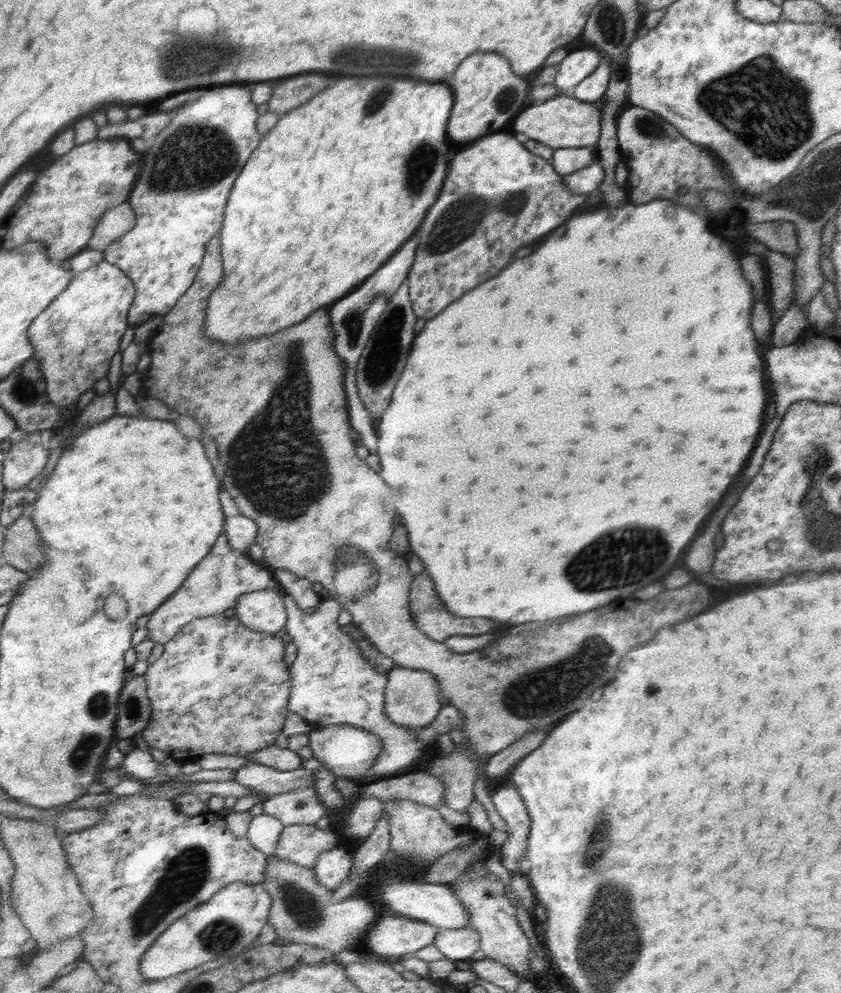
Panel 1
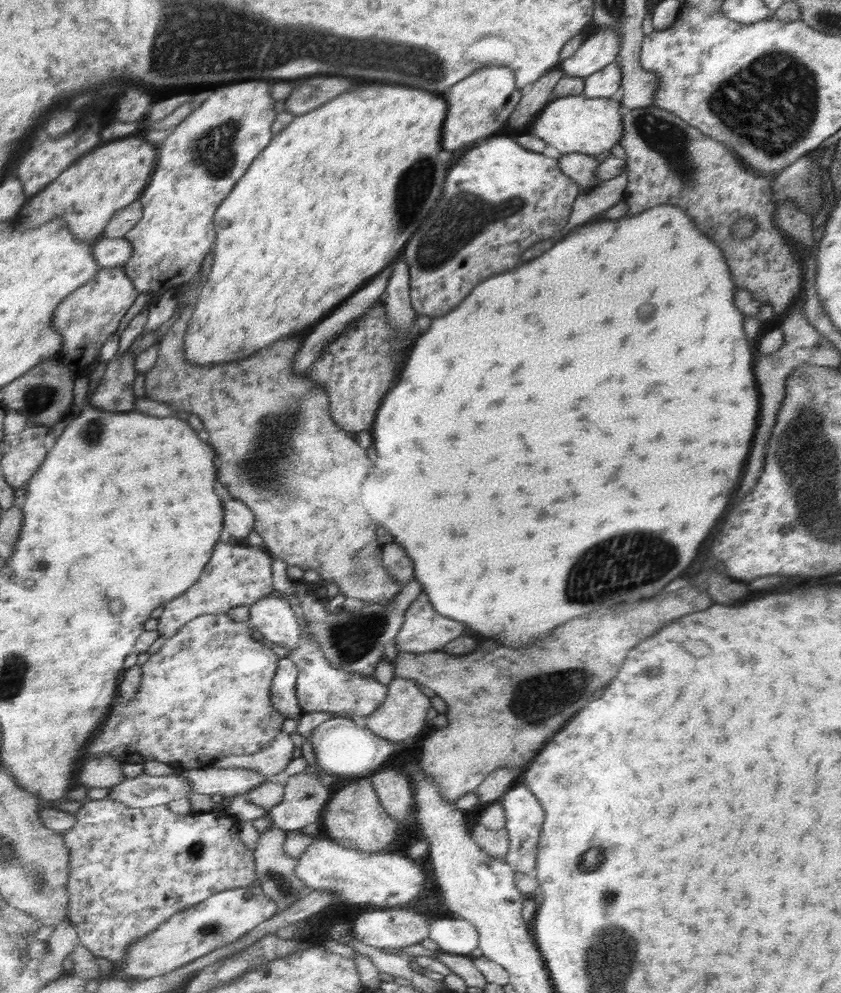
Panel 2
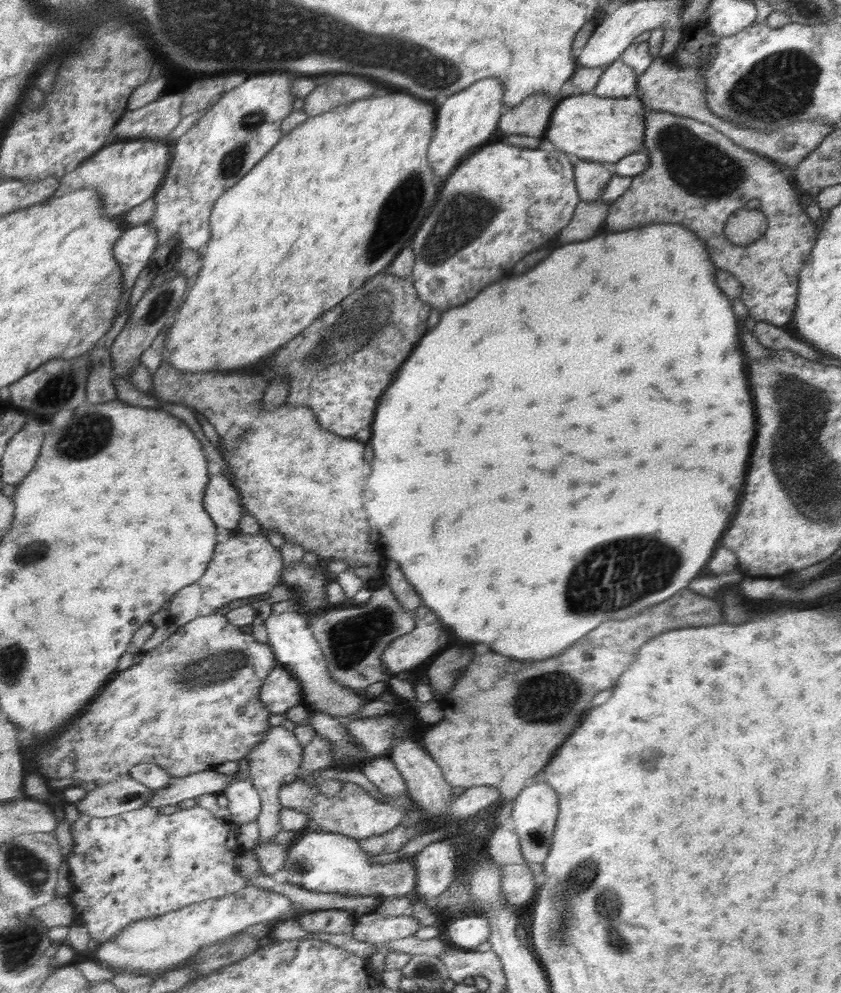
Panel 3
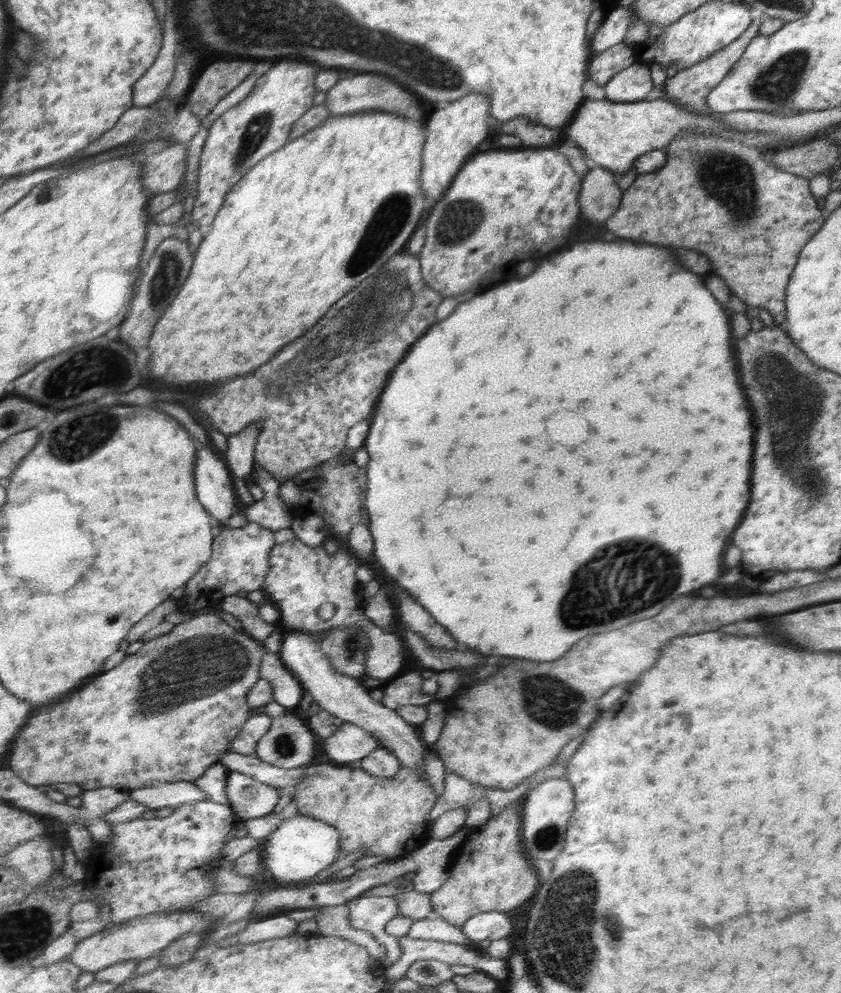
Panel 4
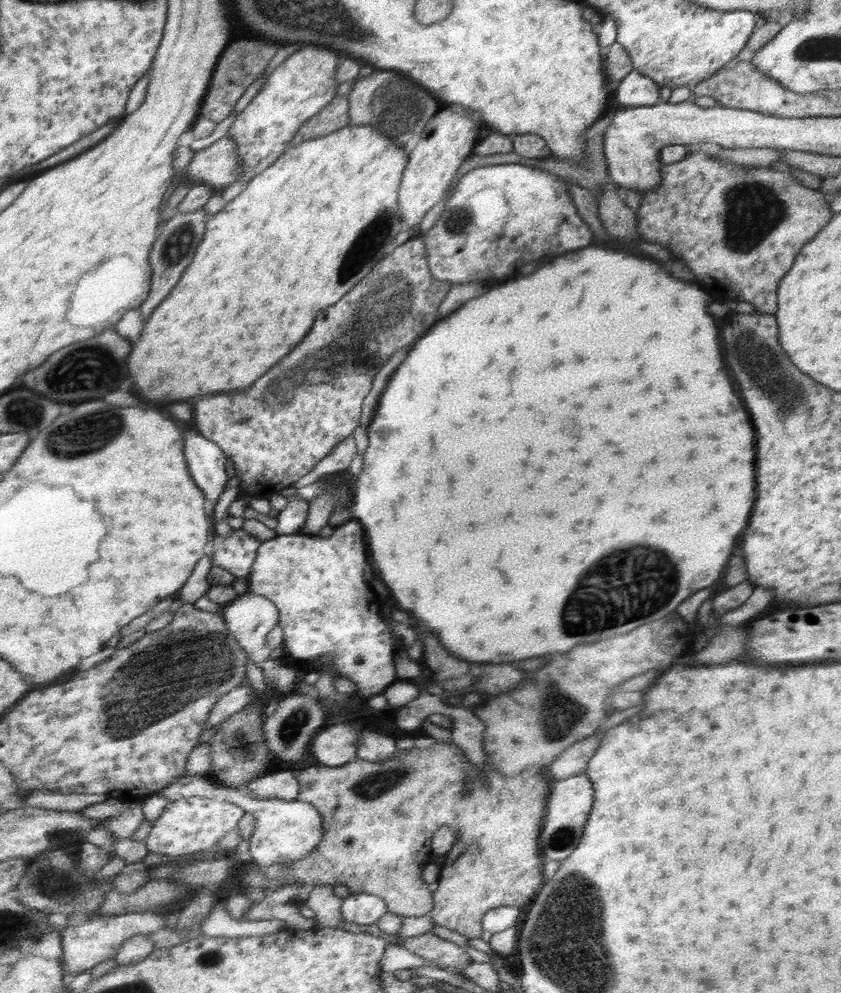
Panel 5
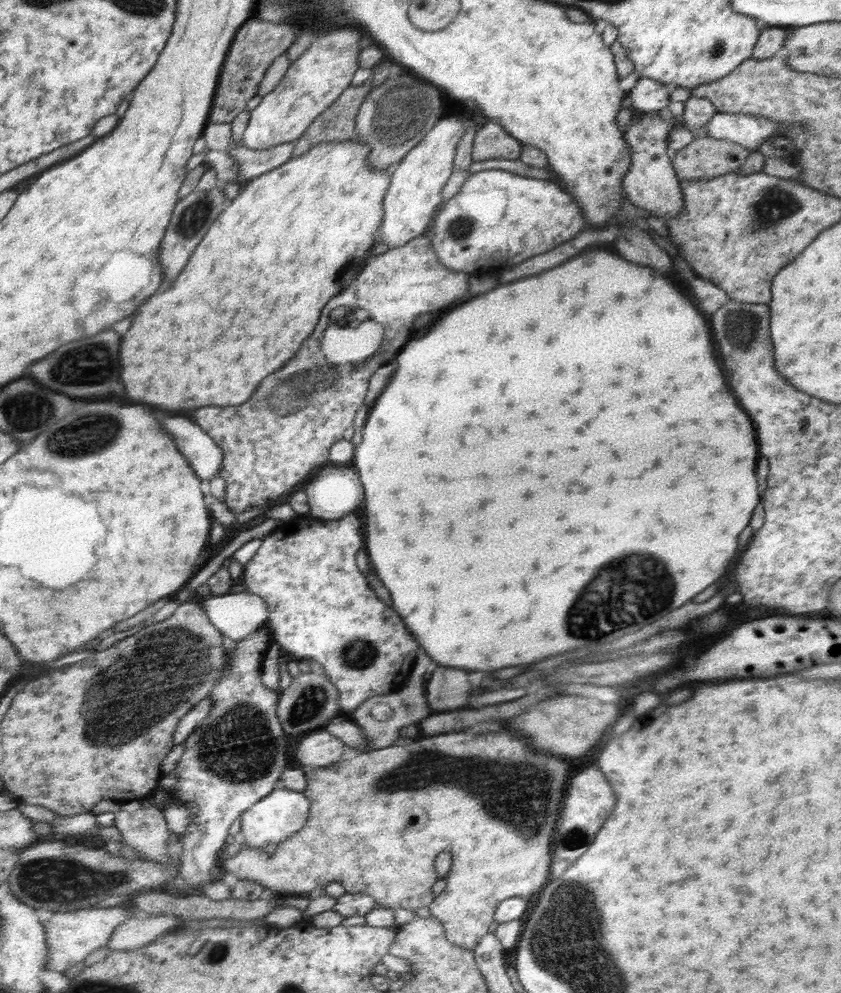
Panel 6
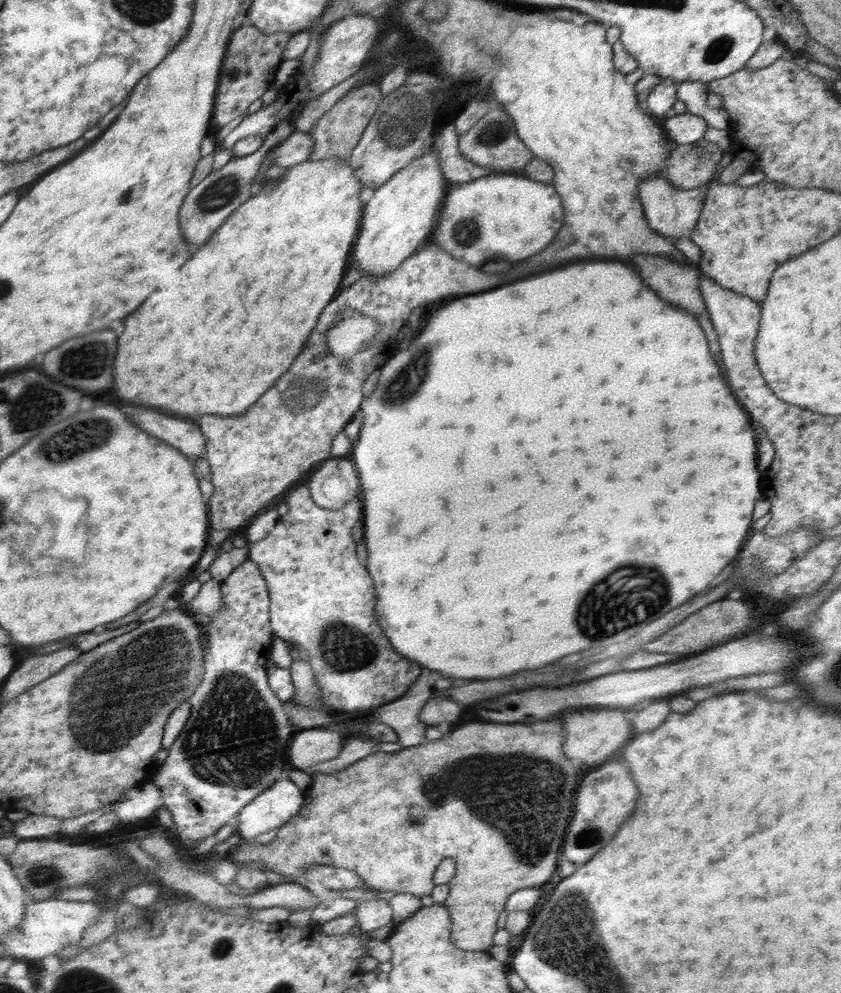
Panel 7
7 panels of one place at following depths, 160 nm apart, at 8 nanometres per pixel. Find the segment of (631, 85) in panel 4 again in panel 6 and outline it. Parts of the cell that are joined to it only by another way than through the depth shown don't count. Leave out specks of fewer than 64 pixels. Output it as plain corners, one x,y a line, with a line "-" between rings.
640,77
627,96
634,109
646,114
668,107
672,102
671,91
672,87
669,88
653,78

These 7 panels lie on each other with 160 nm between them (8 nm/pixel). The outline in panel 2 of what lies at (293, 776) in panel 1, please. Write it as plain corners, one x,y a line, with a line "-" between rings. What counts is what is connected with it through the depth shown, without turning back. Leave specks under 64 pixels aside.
212,768
184,770
182,775
191,785
193,794
221,794
232,797
244,794
265,783
262,773
244,768

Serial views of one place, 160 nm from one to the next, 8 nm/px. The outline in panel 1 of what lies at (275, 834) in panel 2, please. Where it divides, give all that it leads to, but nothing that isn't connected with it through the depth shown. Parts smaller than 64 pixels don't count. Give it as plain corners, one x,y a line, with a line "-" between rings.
274,854
272,859
265,860
264,871
261,885
272,897
267,923
274,928
278,940
288,938
292,943
319,946
336,954
343,950
351,950
353,946
356,949
359,944
365,942
367,932
377,922
378,916
372,908
372,903
361,896
333,901
333,891
316,880
312,869
288,863
286,860
280,860

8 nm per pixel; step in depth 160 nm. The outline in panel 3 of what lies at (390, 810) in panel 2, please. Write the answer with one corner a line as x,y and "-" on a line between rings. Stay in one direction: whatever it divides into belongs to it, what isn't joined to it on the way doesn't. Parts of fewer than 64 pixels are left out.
376,756
362,767
364,776
371,782
372,788
380,795
402,796
407,786
392,759

